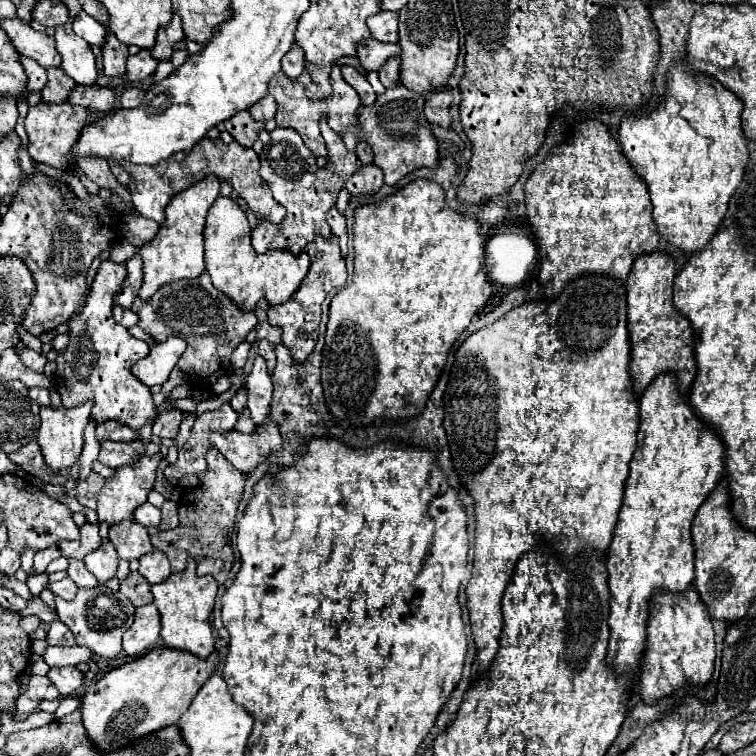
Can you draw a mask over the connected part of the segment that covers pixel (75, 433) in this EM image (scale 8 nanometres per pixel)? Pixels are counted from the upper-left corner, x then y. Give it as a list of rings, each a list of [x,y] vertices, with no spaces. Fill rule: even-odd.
[[[84,403],[74,409],[40,409],[38,445],[46,465],[58,473],[74,465],[82,451],[82,431],[90,421],[92,403]]]

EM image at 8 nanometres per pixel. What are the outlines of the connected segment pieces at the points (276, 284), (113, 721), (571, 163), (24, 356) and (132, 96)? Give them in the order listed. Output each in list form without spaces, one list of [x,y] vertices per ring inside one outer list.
[[[218,197],[206,215],[204,247],[206,247],[206,271],[212,277],[216,289],[220,289],[240,311],[254,311],[260,299],[266,299],[272,307],[284,303],[298,291],[300,283],[308,275],[310,257],[300,253],[298,257],[288,251],[268,251],[258,255],[250,243],[250,231],[246,213],[232,197]]]
[[[154,647],[144,657],[134,659],[118,669],[112,669],[80,697],[82,723],[88,739],[98,753],[112,753],[128,747],[138,737],[146,737],[160,727],[176,725],[184,711],[190,707],[198,689],[206,683],[218,663],[218,653],[206,659],[194,657],[192,653]]]
[[[584,121],[576,125],[572,139],[550,153],[550,157],[528,177],[524,191],[526,221],[536,239],[536,247],[540,249],[538,281],[544,287],[546,299],[558,297],[562,287],[578,279],[578,275],[610,275],[612,279],[626,283],[634,259],[658,249],[660,237],[652,221],[648,187],[632,171],[622,147],[600,121]]]
[[[22,349],[22,351],[18,353],[18,357],[20,357],[20,361],[22,361],[28,369],[32,369],[32,371],[36,371],[36,373],[42,373],[42,371],[44,371],[46,357],[44,357],[42,353],[36,353],[36,351],[32,351],[32,349]]]
[[[128,87],[128,89],[124,89],[122,95],[120,95],[120,103],[122,103],[124,109],[138,107],[138,103],[142,103],[142,95],[144,95],[144,91],[134,89],[134,87]]]

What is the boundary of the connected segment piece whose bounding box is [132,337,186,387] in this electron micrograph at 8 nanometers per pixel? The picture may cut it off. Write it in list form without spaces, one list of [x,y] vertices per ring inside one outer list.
[[[168,337],[164,343],[152,347],[144,359],[134,363],[132,375],[148,387],[162,385],[178,363],[178,357],[184,353],[184,349],[186,341],[182,337]]]

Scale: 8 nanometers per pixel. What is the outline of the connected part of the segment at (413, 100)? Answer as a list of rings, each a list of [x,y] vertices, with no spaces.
[[[396,85],[396,89],[386,89],[372,107],[360,107],[358,113],[360,129],[374,151],[374,163],[384,171],[386,185],[396,185],[402,177],[420,167],[438,167],[438,141],[424,117],[424,95],[416,95],[404,85]]]

